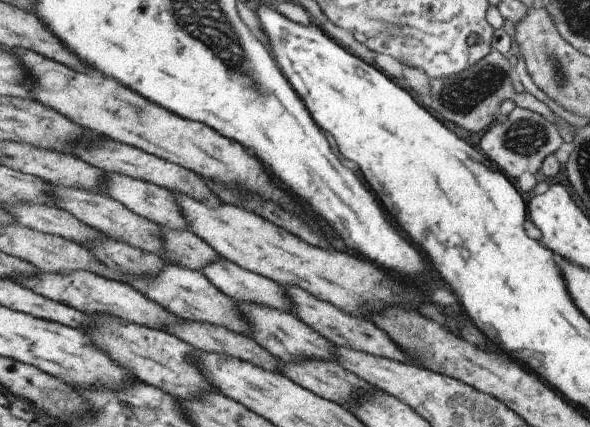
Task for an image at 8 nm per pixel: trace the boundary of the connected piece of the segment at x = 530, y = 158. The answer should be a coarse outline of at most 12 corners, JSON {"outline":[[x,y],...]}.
{"outline":[[515,107],[480,138],[508,178],[538,172],[562,143],[540,114]]}

